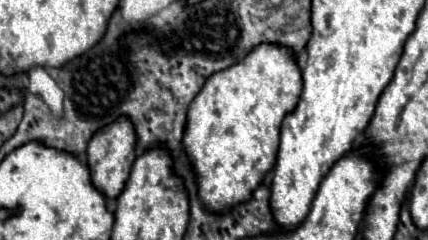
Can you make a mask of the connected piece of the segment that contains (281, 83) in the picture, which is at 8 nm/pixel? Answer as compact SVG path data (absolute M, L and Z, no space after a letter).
M261 42L259 46L255 46L255 50L251 50L251 54L243 58L243 62L237 62L235 66L229 66L227 70L221 70L219 74L207 78L203 90L189 106L187 128L183 136L185 150L199 176L199 196L207 210L227 212L231 206L251 198L251 192L275 166L281 122L283 116L295 108L301 86L303 76L291 46L275 46L269 42Z

